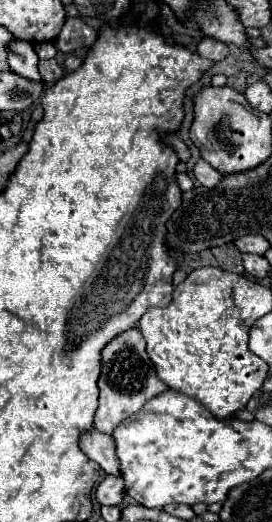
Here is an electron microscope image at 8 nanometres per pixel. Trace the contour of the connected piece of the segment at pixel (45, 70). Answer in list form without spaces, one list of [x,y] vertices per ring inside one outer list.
[[[52,58],[52,60],[40,60],[38,72],[46,84],[54,84],[64,76],[64,68]]]

